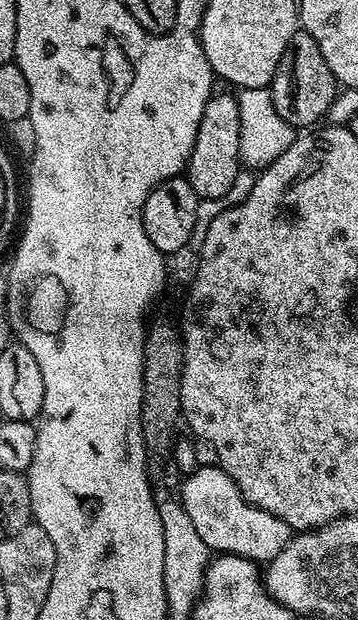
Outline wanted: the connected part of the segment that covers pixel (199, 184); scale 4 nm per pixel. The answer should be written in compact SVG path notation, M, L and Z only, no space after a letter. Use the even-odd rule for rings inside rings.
M213 94L206 102L198 134L192 137L192 153L188 159L186 178L201 200L221 199L234 186L235 178L242 170L240 158L240 111L236 96Z

